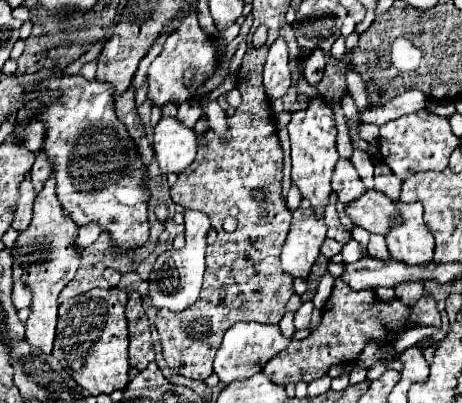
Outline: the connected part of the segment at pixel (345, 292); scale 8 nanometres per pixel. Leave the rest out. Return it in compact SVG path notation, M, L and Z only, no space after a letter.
M340 278L334 282L332 296L328 298L326 306L322 308L322 322L316 330L310 332L304 340L290 340L288 348L274 356L266 366L264 374L274 382L286 386L288 382L312 382L316 378L322 378L332 364L352 364L364 350L364 346L370 340L393 342L397 336L404 334L410 328L416 326L432 326L440 330L442 320L440 312L436 308L436 300L432 296L422 296L414 306L402 304L398 298L392 302L382 302L372 290L350 290Z

